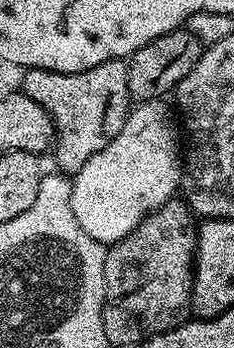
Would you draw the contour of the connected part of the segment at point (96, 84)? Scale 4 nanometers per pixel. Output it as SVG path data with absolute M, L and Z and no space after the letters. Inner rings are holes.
M123 60L107 61L98 67L90 67L81 73L55 73L49 69L24 69L24 85L22 92L34 103L38 103L52 116L54 130L55 168L64 175L75 175L79 169L120 130L122 118L129 112L128 66Z

